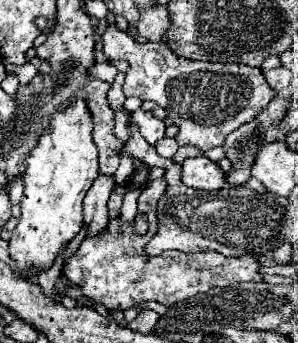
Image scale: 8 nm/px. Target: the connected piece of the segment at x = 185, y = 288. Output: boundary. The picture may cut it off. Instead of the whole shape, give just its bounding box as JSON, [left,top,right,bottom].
[64,180,260,310]

